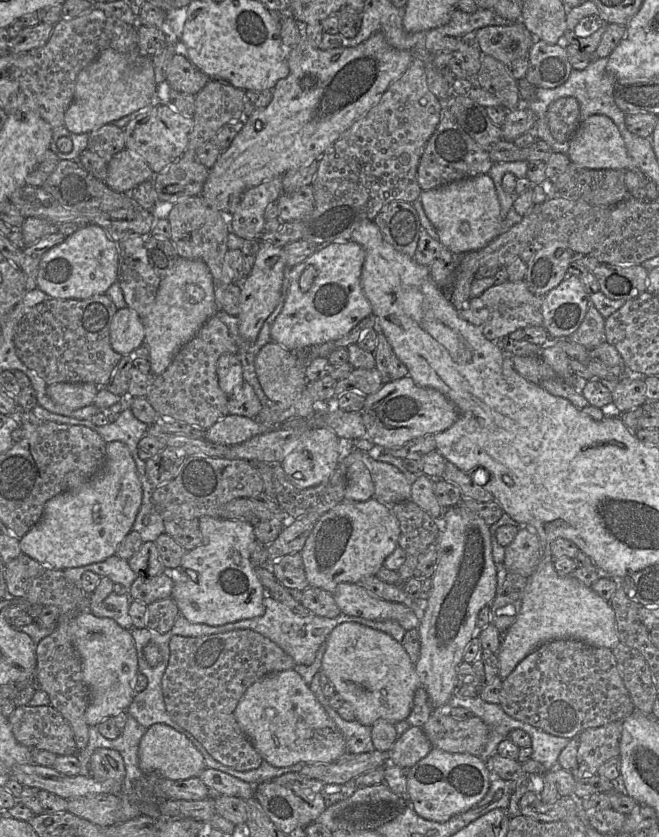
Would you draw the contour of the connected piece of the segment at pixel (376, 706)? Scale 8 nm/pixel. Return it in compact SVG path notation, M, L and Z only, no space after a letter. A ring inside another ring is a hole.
M345 622L337 625L330 632L326 639L320 671L333 685L335 693L351 704L355 712L355 720L369 727L377 720L385 720L393 724L405 720L412 710L415 692L420 687L415 664L410 661L401 642L385 632L358 623Z

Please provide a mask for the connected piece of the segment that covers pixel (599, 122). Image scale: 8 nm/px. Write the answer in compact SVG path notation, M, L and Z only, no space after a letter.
M593 115L580 123L578 129L569 140L567 153L570 161L581 167L599 169L622 169L625 171L640 171L627 153L624 140L615 125L607 116Z

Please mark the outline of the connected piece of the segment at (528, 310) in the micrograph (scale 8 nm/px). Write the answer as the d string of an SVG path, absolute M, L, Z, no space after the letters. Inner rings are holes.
M506 281L501 285L491 286L478 297L469 299L458 313L462 319L479 328L487 340L497 341L516 330L529 326L542 327L542 303L543 297L533 294L525 281Z

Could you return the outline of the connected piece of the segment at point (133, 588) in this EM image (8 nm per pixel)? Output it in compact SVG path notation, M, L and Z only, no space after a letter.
M165 573L153 577L138 576L128 589L128 594L131 600L148 605L170 598L173 584L174 581Z

